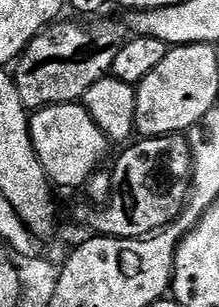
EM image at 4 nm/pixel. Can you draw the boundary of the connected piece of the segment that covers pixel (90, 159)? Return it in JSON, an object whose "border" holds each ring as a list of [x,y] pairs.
{"border":[[[84,104],[49,105],[32,114],[29,134],[33,136],[33,146],[39,155],[39,163],[47,171],[54,186],[84,186],[90,175],[102,168],[105,152],[111,149],[111,142],[99,131],[95,119],[91,119]]]}

